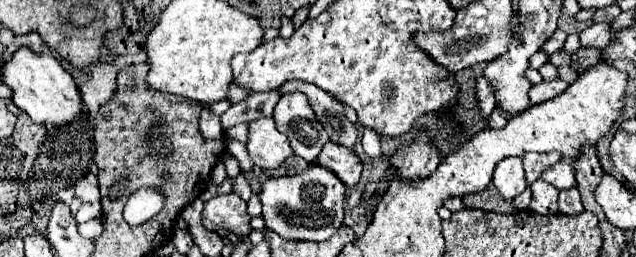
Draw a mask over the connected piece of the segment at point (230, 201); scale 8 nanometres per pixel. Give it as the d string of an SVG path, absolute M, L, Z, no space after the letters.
M217 195L209 199L203 207L203 225L209 231L223 229L235 235L249 235L251 215L247 213L247 201L239 195Z

